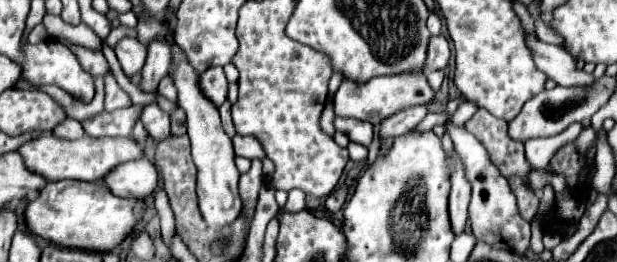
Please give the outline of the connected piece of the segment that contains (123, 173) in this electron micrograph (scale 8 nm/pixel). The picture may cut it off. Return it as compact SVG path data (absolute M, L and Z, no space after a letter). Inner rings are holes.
M142 156L138 160L130 160L130 164L120 164L114 168L114 172L110 172L110 176L104 176L102 180L108 184L114 196L142 200L156 190L158 172L154 164Z

